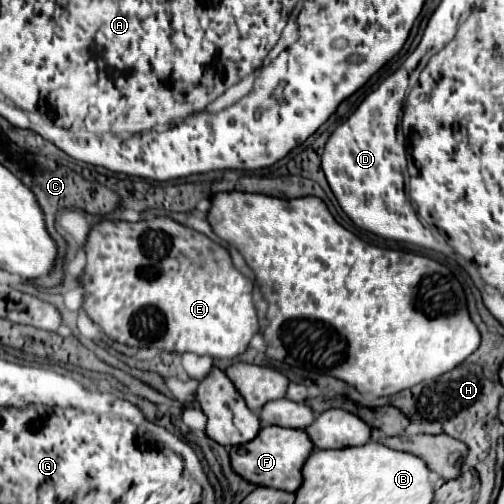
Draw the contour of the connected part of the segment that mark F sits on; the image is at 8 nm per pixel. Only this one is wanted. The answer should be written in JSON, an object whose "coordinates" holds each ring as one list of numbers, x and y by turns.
{"coordinates":[[265,426,251,442,243,446,233,446,229,450,229,458,235,474,243,476,247,482,255,482,255,486,295,492,301,486,301,466,305,464,311,450,313,450,313,444,305,434,305,430]]}

